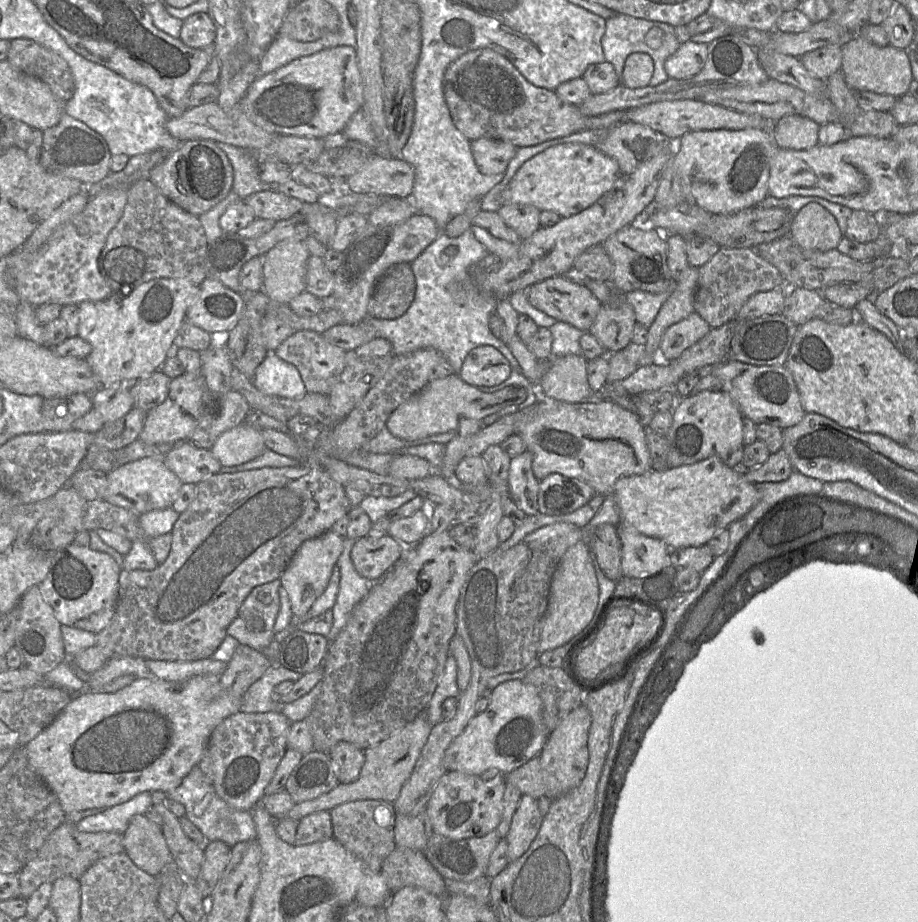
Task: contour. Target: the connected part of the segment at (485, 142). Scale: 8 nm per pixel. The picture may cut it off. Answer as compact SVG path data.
M480 138L471 141L471 150L475 163L482 174L493 175L505 173L510 160L518 147L511 143Z

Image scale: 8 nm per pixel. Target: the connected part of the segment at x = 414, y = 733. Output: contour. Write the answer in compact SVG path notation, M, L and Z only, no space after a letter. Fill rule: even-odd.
M425 715L417 717L393 735L364 750L365 762L354 782L339 783L315 799L295 803L286 817L300 821L312 813L331 811L341 804L356 800L384 800L394 803L402 786L409 779L432 728Z

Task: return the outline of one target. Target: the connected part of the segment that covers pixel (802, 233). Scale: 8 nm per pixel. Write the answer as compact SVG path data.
M817 203L807 204L794 215L789 235L801 248L816 251L835 249L844 237L835 217Z

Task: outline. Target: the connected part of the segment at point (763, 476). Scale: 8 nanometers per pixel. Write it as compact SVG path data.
M780 449L771 453L763 464L742 471L750 483L757 484L784 481L792 474L794 468L785 451Z

